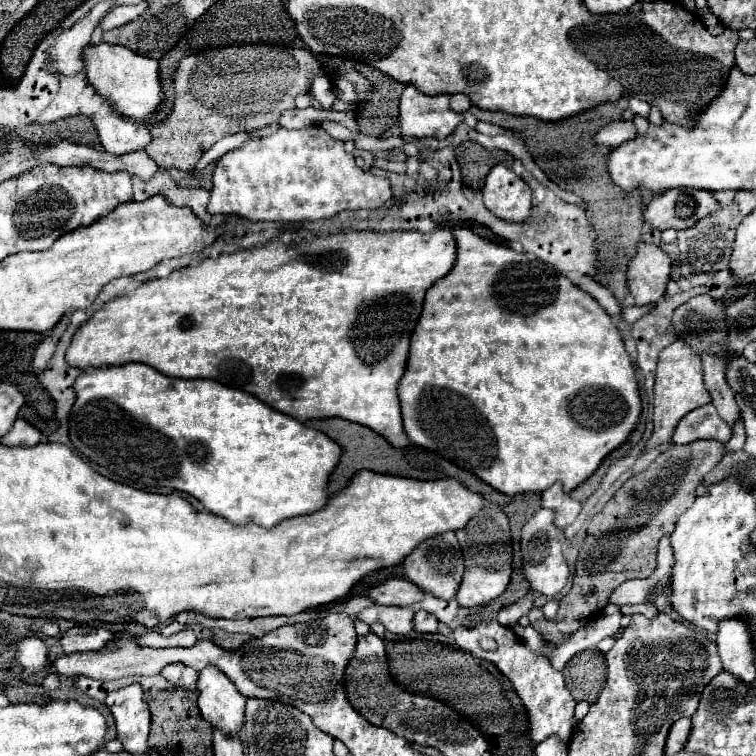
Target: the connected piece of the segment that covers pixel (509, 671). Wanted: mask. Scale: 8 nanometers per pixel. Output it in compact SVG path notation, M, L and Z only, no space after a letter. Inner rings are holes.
M480 621L474 627L456 627L454 629L454 641L462 651L468 651L480 659L486 659L490 663L494 663L500 673L504 677L508 677L518 693L518 697L524 703L524 709L528 713L528 721L530 721L530 739L538 745L544 739L556 735L564 745L568 743L570 735L572 735L572 717L576 701L572 697L572 693L566 689L564 677L560 671L554 671L554 667L550 667L550 661L542 655L532 653L518 635L514 635L514 631L510 627L500 625L498 621ZM482 637L490 637L498 643L496 651L484 651L480 647L480 639Z

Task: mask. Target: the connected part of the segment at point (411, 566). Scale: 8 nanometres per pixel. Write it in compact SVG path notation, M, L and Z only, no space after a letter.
M452 531L440 533L432 539L422 541L402 563L404 569L404 577L408 581L412 581L414 585L418 585L422 591L432 593L434 597L440 599L452 599L460 587L462 581L462 573L464 573L464 557L458 545L458 539Z

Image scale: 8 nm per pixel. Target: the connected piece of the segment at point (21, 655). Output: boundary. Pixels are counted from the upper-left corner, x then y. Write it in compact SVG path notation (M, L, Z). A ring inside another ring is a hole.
M26 637L18 643L16 649L16 661L24 667L22 675L30 677L30 673L36 673L46 667L46 645L38 637Z

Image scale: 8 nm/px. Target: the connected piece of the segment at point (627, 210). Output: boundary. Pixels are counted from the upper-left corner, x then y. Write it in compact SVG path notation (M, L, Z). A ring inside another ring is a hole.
M622 97L618 103L604 103L596 109L590 109L582 115L564 119L564 121L540 121L536 117L518 117L508 113L496 113L496 111L482 111L478 107L472 107L470 111L478 121L496 123L504 129L518 131L524 139L524 145L536 165L544 171L544 175L550 179L552 189L556 193L556 187L566 189L574 195L580 195L586 203L587 209L592 213L593 229L596 232L596 244L598 246L598 267L600 267L600 281L604 287L608 287L618 301L624 299L626 289L626 267L632 259L638 241L642 239L644 223L642 223L642 191L622 191L616 183L612 183L608 173L608 153L614 147L598 145L594 141L594 135L608 123L620 121L622 113L628 109L628 99Z

